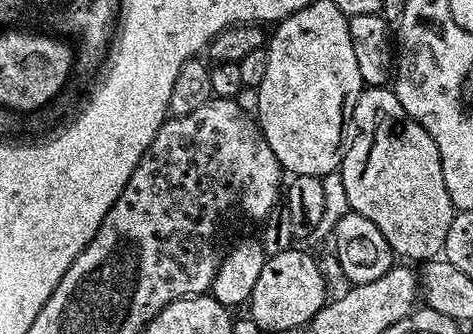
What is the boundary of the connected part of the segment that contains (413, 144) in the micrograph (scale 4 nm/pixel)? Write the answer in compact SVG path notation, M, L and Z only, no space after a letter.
M366 87L362 91L361 97L355 102L355 110L351 114L351 139L348 141L341 157L339 173L342 176L343 187L347 192L347 202L350 209L363 214L363 218L375 222L375 226L379 226L383 238L387 238L391 250L398 257L406 256L409 260L424 262L440 257L444 253L445 243L447 242L447 230L451 230L455 209L451 202L451 194L447 194L447 182L443 182L443 162L439 158L439 146L435 146L435 138L431 138L431 134L427 134L427 130L423 130L423 126L419 126L419 122L415 122L415 118L411 118L407 114L407 110L403 110L397 93L393 91L392 87Z

